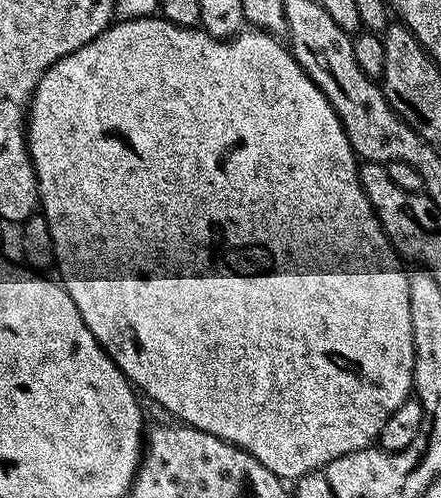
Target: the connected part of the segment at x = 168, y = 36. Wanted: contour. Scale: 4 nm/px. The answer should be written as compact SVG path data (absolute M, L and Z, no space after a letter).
M150 17L150 18L148 18L148 19L121 19L121 20L120 20L120 21L117 21L117 22L114 22L114 23L113 23L113 24L112 24L112 25L111 25L111 26L110 26L110 27L108 27L108 28L107 28L107 30L106 30L106 31L105 31L105 32L103 32L103 34L102 34L102 35L100 35L100 36L99 36L99 37L95 37L95 38L94 38L94 39L93 39L93 40L92 40L92 41L91 41L91 42L90 42L90 43L88 43L88 44L87 44L87 45L83 45L83 46L82 46L82 47L80 47L80 48L79 48L79 49L75 49L75 53L74 53L74 54L73 54L73 55L68 55L68 56L67 56L67 57L63 57L63 58L62 58L62 59L61 59L61 60L60 60L60 61L58 61L58 62L57 62L57 63L56 63L56 64L55 64L55 65L51 65L51 69L47 69L47 73L46 73L46 74L45 74L45 75L44 75L44 77L42 77L42 78L41 78L41 80L40 80L40 81L39 81L39 85L38 85L38 86L37 86L37 88L36 88L36 89L35 89L35 93L34 93L34 94L33 94L33 101L32 101L32 103L30 103L30 105L29 105L29 114L28 114L28 116L27 116L27 138L28 138L28 140L29 140L29 155L30 155L30 157L31 157L31 158L33 158L33 168L34 168L34 169L35 169L35 173L36 173L36 174L37 174L37 194L38 194L38 196L39 196L39 211L40 211L40 214L42 214L42 215L44 215L44 216L45 216L45 220L46 220L46 221L47 221L47 225L48 225L48 226L49 226L49 228L50 228L50 229L51 229L51 237L52 237L52 238L53 238L53 240L54 240L54 241L55 241L55 253L56 253L56 254L57 254L57 262L56 262L56 264L55 264L55 267L56 267L56 270L58 270L58 269L59 269L59 270L61 270L61 275L60 275L60 274L59 274L59 279L60 279L60 282L61 282L61 283L62 283L62 284L63 284L63 286L64 286L64 288L65 288L65 291L66 291L66 293L68 293L68 294L69 294L69 296L70 296L70 297L71 297L71 301L75 301L75 309L79 309L79 317L83 317L83 321L84 321L84 322L85 322L85 324L86 324L86 325L87 325L87 329L91 329L91 333L92 333L92 334L93 334L93 336L94 336L94 337L95 337L95 341L99 341L99 345L100 345L100 346L101 346L101 347L102 347L102 349L103 349L103 350L104 350L104 351L106 351L106 353L107 353L107 354L108 354L108 355L110 355L110 356L111 356L111 358L112 358L112 359L113 359L113 364L115 364L115 365L116 365L116 366L117 366L117 368L118 368L118 369L119 369L119 370L120 370L120 371L122 371L122 373L123 373L123 374L125 374L125 375L126 375L126 376L127 376L127 378L129 378L129 381L130 381L130 383L132 383L132 384L133 384L133 386L134 386L134 388L136 388L136 390L137 390L137 391L138 391L138 392L140 392L140 394L141 394L141 395L142 395L142 396L144 396L144 398L145 398L145 399L146 399L146 400L148 400L148 399L147 399L147 398L149 398L149 399L154 399L154 401L155 401L155 402L157 402L157 403L158 403L158 405L159 405L159 406L161 406L161 407L166 407L166 409L167 409L167 410L169 410L169 411L170 411L170 413L171 413L171 414L173 414L173 415L170 415L170 416L172 416L172 418L173 418L173 419L174 419L174 420L177 420L177 421L180 421L180 422L183 422L183 423L187 423L187 424L189 424L189 426L191 426L191 427L194 427L194 428L195 428L195 429L203 429L203 433L211 433L211 434L212 434L212 435L214 435L214 436L215 436L215 437L219 437L219 438L220 438L220 439L222 439L222 440L223 440L223 441L227 441L227 442L228 442L228 443L230 443L230 444L231 444L231 445L235 445L235 446L236 446L236 447L238 447L238 448L239 448L239 449L243 449L243 450L244 450L244 451L246 451L246 452L247 452L247 453L251 453L251 457L255 457L255 458L256 458L256 459L257 459L257 460L258 460L258 461L259 461L259 465L267 465L267 469L271 469L271 473L275 473L275 474L276 474L276 475L277 475L277 476L279 476L279 477L280 477L280 478L281 478L281 480L282 480L282 481L296 481L296 480L298 480L298 479L301 479L301 478L302 478L302 477L304 477L304 475L306 475L306 474L307 474L307 473L311 473L311 472L312 472L312 471L321 471L321 470L322 470L322 469L323 469L323 468L324 468L324 467L326 467L326 466L327 466L327 465L328 465L328 463L330 463L330 462L331 462L331 461L335 461L335 457L343 457L343 456L344 456L344 455L346 455L346 454L347 454L347 453L351 453L351 452L352 452L352 451L364 451L364 450L366 450L366 449L369 449L369 448L372 448L372 447L373 447L373 446L374 446L374 444L376 444L376 443L377 443L377 442L378 442L378 440L380 440L380 437L381 437L381 430L382 430L382 429L383 429L383 425L387 425L387 417L391 417L391 413L395 413L395 409L399 409L399 405L403 405L403 401L407 401L407 400L408 400L408 399L409 399L409 398L411 398L411 392L412 392L412 389L413 389L413 362L414 362L414 361L415 361L415 349L414 349L414 348L413 348L413 338L412 338L412 337L411 337L411 301L410 301L410 300L409 300L409 276L408 276L408 274L407 274L407 271L406 271L406 268L404 268L404 269L403 269L403 268L401 268L401 266L403 266L403 260L402 260L402 258L401 258L401 256L400 256L400 255L398 255L398 254L397 254L397 252L396 252L396 251L394 251L394 250L393 250L393 247L392 247L392 245L390 245L390 243L389 243L389 238L387 238L387 237L386 237L386 236L385 236L385 231L384 231L384 229L383 229L383 228L381 228L381 223L380 223L380 222L379 222L379 221L378 221L378 220L377 220L377 214L375 214L375 212L373 212L373 206L372 206L372 205L371 205L371 201L370 201L370 200L369 200L369 198L368 198L368 197L367 197L367 193L366 193L366 192L365 192L365 190L364 190L364 189L363 189L363 185L362 185L362 184L361 184L361 172L360 172L360 170L359 170L359 160L358 160L358 158L357 158L357 154L355 154L355 153L354 153L354 152L353 152L353 146L352 146L352 145L351 145L351 141L349 141L349 140L348 140L348 139L347 139L347 133L346 133L346 132L345 132L345 130L344 130L344 129L343 129L343 125L342 125L342 124L341 124L341 122L340 122L340 121L339 121L339 117L338 117L338 116L337 116L337 114L336 114L336 113L335 113L335 109L334 109L334 108L333 108L333 106L332 106L332 105L331 105L331 101L327 101L327 97L323 97L323 93L322 93L322 92L321 92L321 90L320 90L320 89L319 89L319 85L315 85L315 81L311 81L311 77L307 77L307 73L306 73L306 72L305 72L305 71L304 71L304 69L303 69L303 68L301 68L301 67L300 67L300 66L299 66L299 64L297 64L297 62L296 62L296 61L295 61L295 57L294 57L294 56L293 56L293 53L292 53L292 51L290 51L290 50L289 50L289 48L288 48L288 46L286 46L286 44L285 44L285 43L284 43L284 42L282 42L282 40L281 40L281 39L280 39L280 38L277 38L277 37L274 37L274 36L271 36L271 35L269 35L269 34L267 34L267 32L265 32L265 31L259 31L259 30L256 30L256 29L245 29L245 30L242 30L242 32L241 32L241 34L240 34L240 35L238 35L238 36L236 36L236 37L234 37L234 38L232 38L232 39L216 39L216 38L215 38L215 37L211 37L211 36L210 36L210 35L208 35L208 34L207 34L207 32L206 32L206 31L202 31L202 30L200 30L200 29L198 29L198 28L197 28L197 27L180 27L180 26L179 26L179 25L175 25L175 24L174 24L174 23L169 23L169 22L167 22L167 20L165 20L165 19L163 19L163 18L160 18L160 17Z

